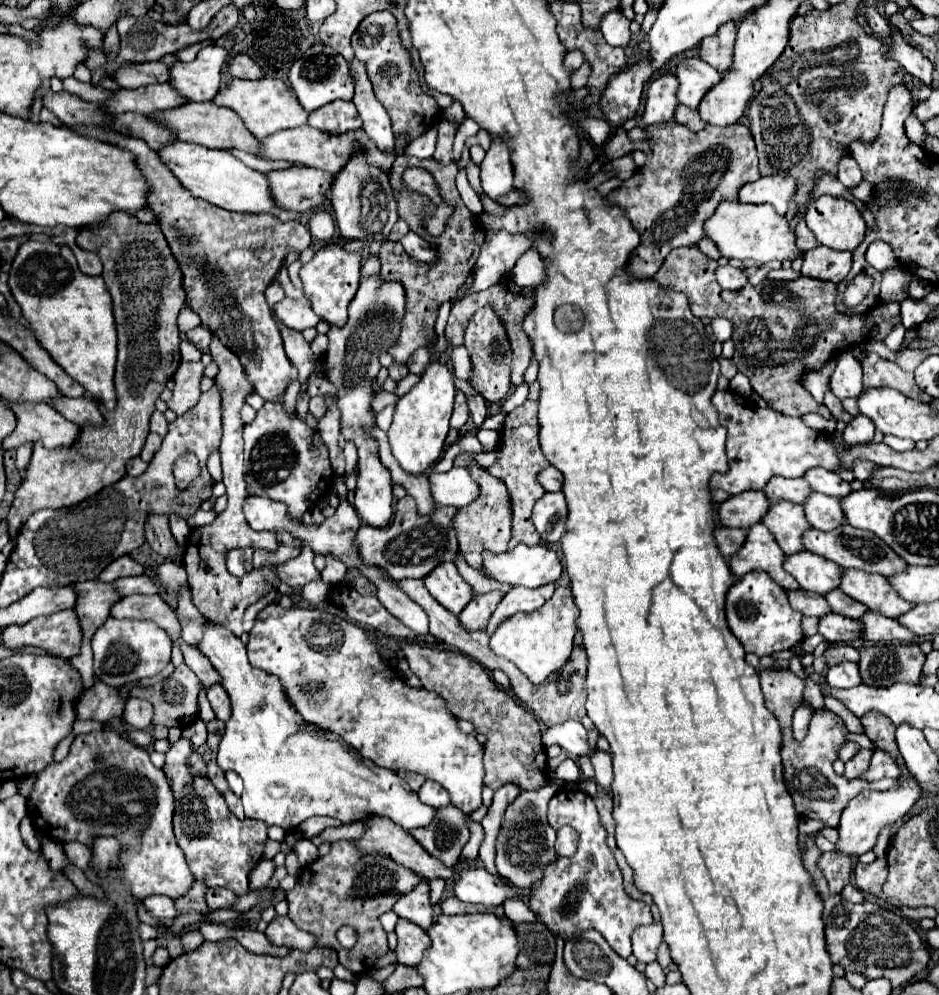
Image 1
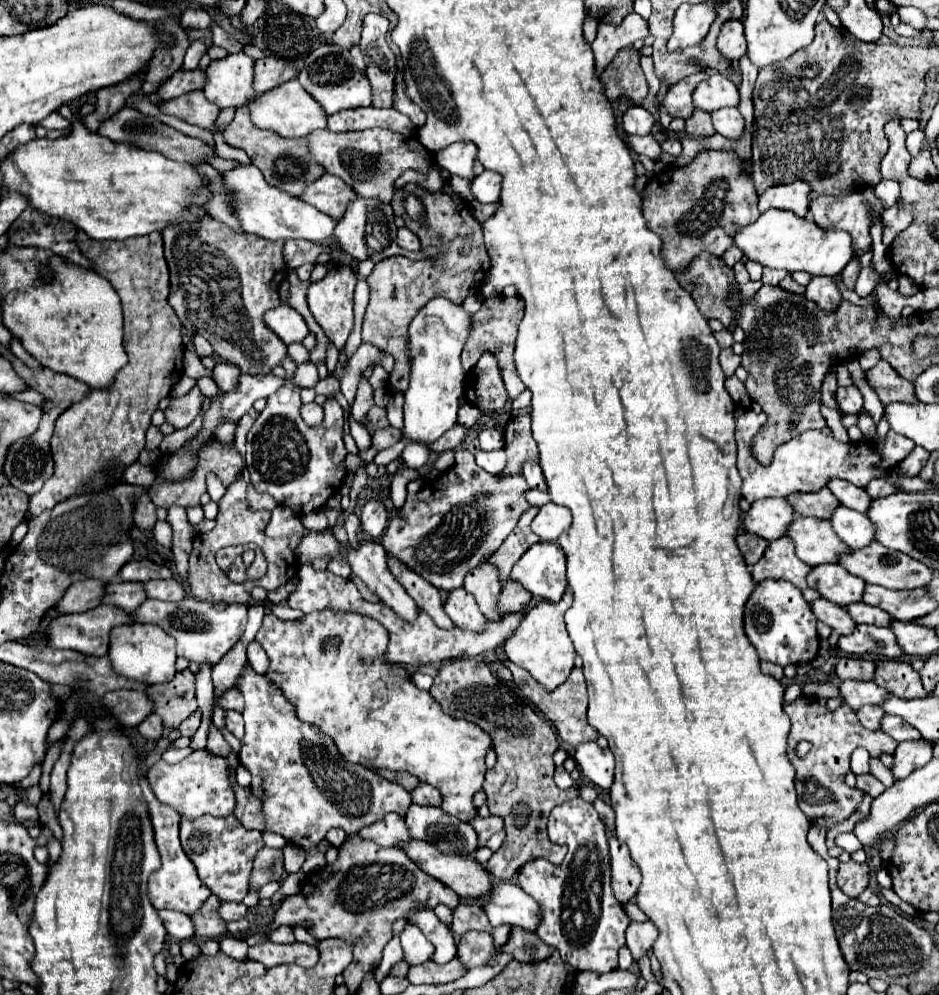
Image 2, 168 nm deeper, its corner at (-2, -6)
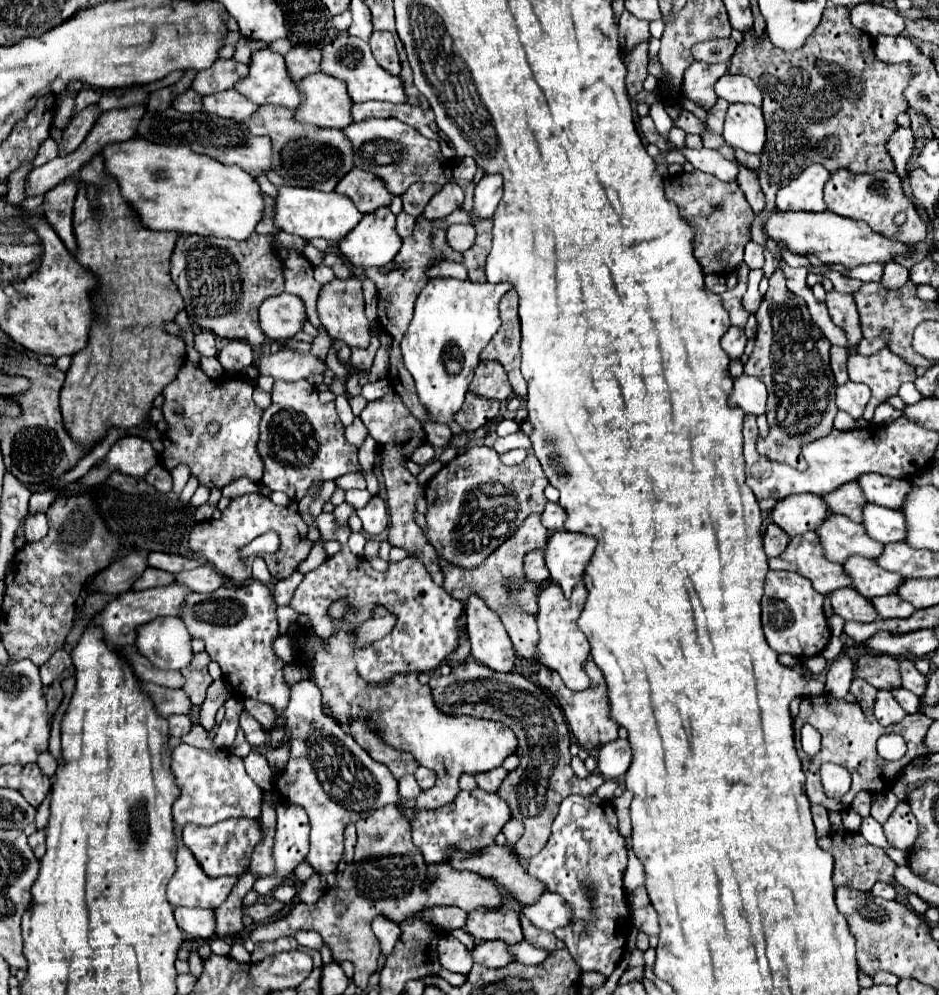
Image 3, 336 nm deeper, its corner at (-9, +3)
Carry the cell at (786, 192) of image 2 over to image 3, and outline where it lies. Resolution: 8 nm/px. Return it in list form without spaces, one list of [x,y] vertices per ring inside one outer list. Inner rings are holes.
[[[823,165],[807,167],[797,179],[781,187],[777,193],[777,207],[781,211],[825,211],[823,185],[829,179],[829,171]]]

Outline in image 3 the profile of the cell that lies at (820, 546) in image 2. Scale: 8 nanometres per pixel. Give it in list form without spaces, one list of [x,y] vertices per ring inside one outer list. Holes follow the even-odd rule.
[[[831,515],[817,529],[825,557],[833,563],[845,563],[851,555],[863,555],[875,559],[883,553],[883,543],[871,539],[861,523],[849,521],[845,515]]]

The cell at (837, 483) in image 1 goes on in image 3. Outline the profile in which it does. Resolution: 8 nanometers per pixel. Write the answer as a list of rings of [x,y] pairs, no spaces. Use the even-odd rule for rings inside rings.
[[[869,473],[861,477],[859,485],[863,487],[863,493],[869,503],[883,505],[889,509],[901,509],[907,501],[907,495],[913,489],[911,481],[907,479],[893,479],[877,473]]]

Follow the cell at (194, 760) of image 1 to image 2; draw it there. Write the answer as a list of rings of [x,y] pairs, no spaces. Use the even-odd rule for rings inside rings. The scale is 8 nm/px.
[[[196,750],[178,764],[166,764],[164,760],[158,760],[148,770],[148,780],[156,798],[162,804],[174,806],[180,812],[180,816],[188,816],[188,818],[196,818],[202,814],[228,816],[234,812],[236,802],[228,782],[228,762],[226,758],[214,756],[206,750]]]

